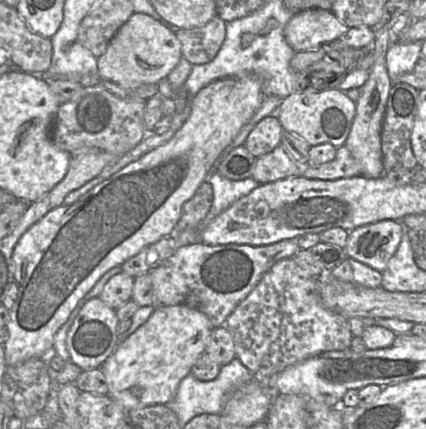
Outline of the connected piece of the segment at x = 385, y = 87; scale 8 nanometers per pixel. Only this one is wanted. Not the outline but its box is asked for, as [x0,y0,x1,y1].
[344,24,398,179]

